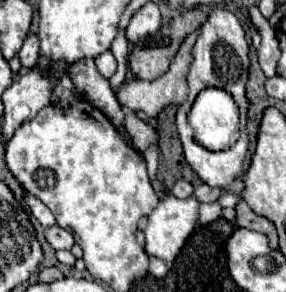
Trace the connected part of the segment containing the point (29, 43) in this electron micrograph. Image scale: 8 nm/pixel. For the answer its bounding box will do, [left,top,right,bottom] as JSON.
[19,35,39,67]

